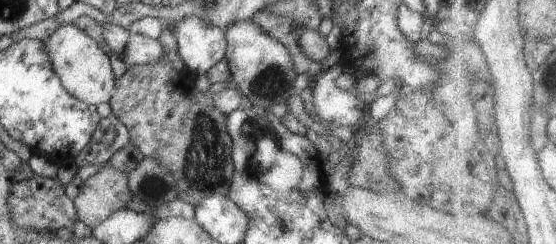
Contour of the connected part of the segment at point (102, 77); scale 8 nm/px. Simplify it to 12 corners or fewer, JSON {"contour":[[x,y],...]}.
{"contour":[[74,23],[45,45],[69,95],[110,101],[116,78],[98,41]]}

